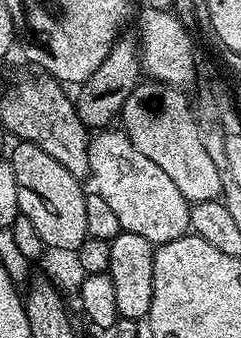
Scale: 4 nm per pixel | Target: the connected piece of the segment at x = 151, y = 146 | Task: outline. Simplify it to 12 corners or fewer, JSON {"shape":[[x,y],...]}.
{"shape":[[137,84],[122,128],[189,202],[221,195],[193,105]]}

